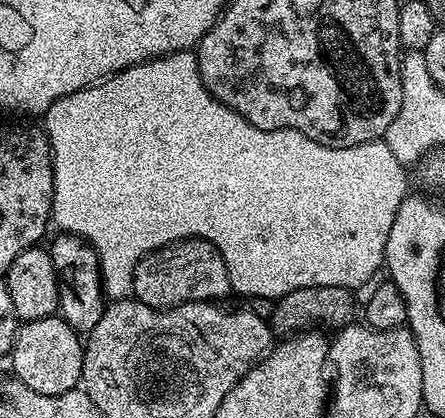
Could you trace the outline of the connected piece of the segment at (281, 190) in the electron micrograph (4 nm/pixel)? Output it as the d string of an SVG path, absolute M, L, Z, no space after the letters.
M192 50L163 54L160 58L140 62L137 66L128 66L116 74L101 78L92 86L82 88L78 92L70 92L70 96L62 96L54 104L50 104L50 108L42 116L42 129L48 135L52 149L52 222L57 231L84 238L96 249L96 254L100 257L100 275L104 277L104 292L112 300L131 295L132 277L138 260L142 260L150 252L169 246L172 242L181 242L184 238L204 238L210 244L214 244L226 264L232 290L245 294L245 299L248 300L275 300L298 288L311 286L367 287L379 270L381 273L386 252L386 236L390 236L390 224L394 224L394 216L409 193L408 178L404 175L407 174L406 168L396 159L394 152L390 152L390 148L383 140L350 148L330 148L310 140L297 130L254 128L254 124L245 122L242 116L231 113L226 104L219 102L204 87Z

